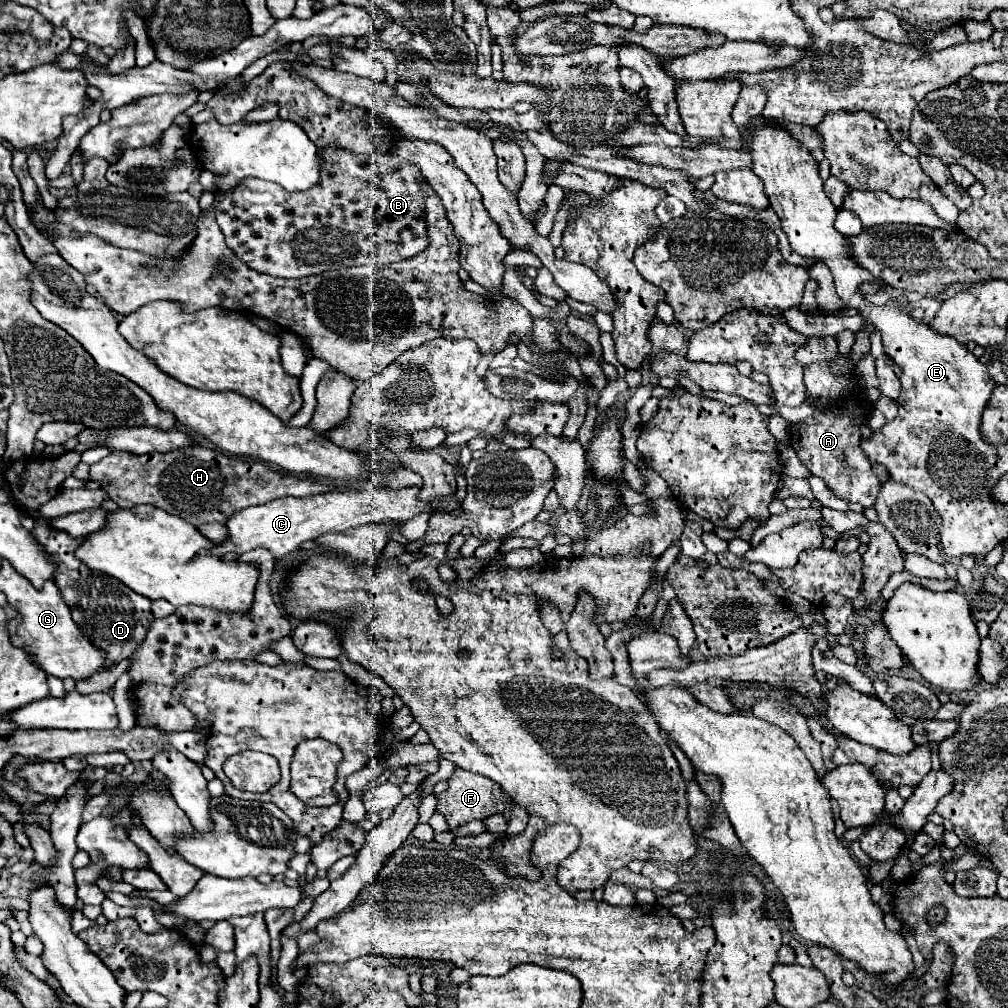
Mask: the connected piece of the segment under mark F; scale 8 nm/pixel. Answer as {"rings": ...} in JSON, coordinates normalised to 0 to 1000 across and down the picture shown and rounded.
{"rings":[[[454,762],[450,766],[450,770],[444,774],[444,784],[435,790],[435,804],[442,810],[442,815],[448,823],[466,813],[480,813],[488,808],[500,806],[504,802],[504,798],[506,798],[506,794],[500,790],[498,782],[490,774],[464,766],[464,764],[458,764],[458,762]]]}

